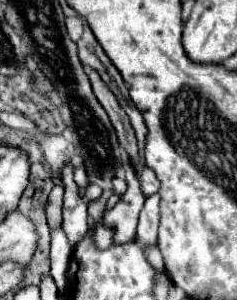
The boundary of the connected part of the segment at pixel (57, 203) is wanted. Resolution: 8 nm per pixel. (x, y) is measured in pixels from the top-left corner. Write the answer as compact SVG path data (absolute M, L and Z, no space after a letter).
M55 185L50 192L46 204L46 217L50 229L58 228L62 225L64 188Z

